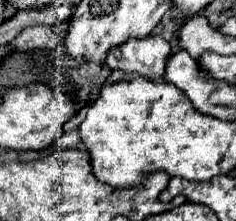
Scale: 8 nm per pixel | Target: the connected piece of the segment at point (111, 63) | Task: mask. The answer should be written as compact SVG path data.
M149 35L143 39L125 41L123 45L109 49L105 65L109 69L139 73L140 76L156 80L163 77L169 55L171 55L170 44L159 35Z

